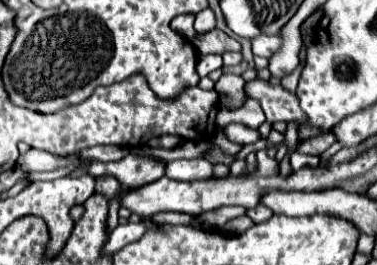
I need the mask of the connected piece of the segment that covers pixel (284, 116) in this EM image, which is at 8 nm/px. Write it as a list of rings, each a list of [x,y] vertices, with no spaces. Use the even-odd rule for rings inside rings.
[[[260,79],[246,83],[246,93],[248,93],[248,97],[254,97],[254,99],[260,101],[260,105],[266,113],[266,119],[270,123],[276,123],[276,121],[288,123],[288,121],[296,119],[300,123],[300,127],[298,127],[300,139],[308,139],[308,137],[318,135],[316,129],[306,127],[304,113],[298,105],[298,97],[294,93],[288,93],[280,85],[274,87],[268,81],[260,81]]]

